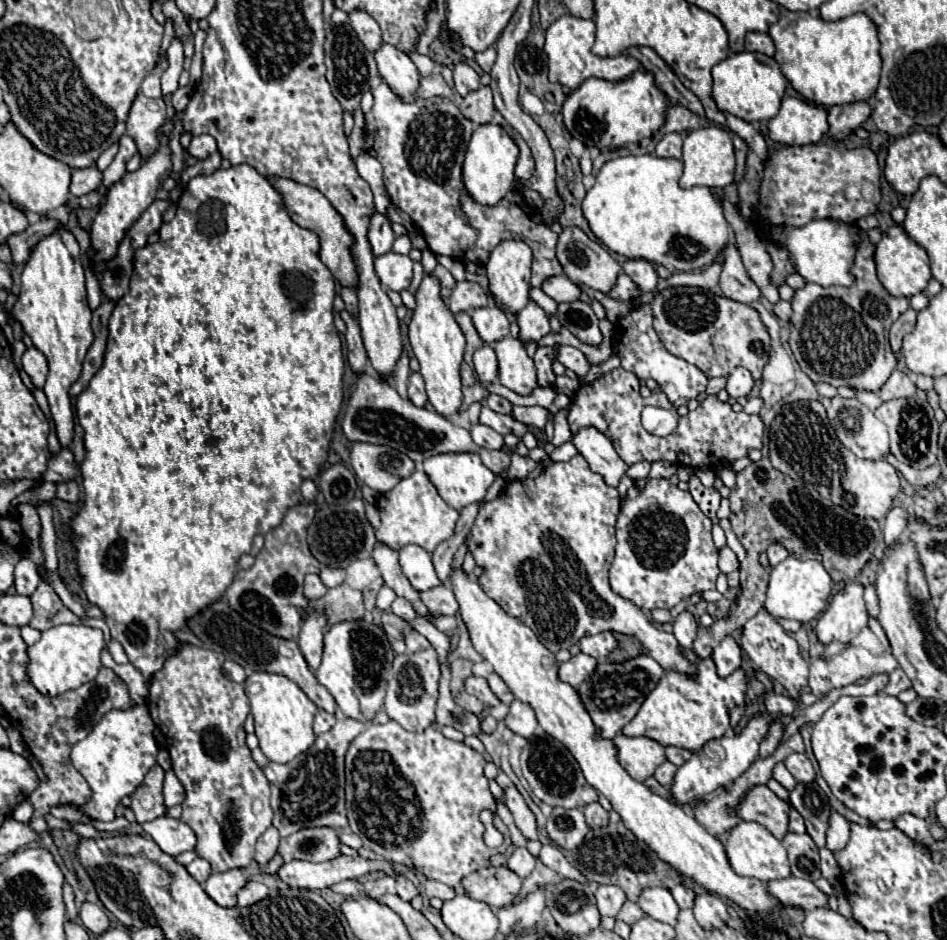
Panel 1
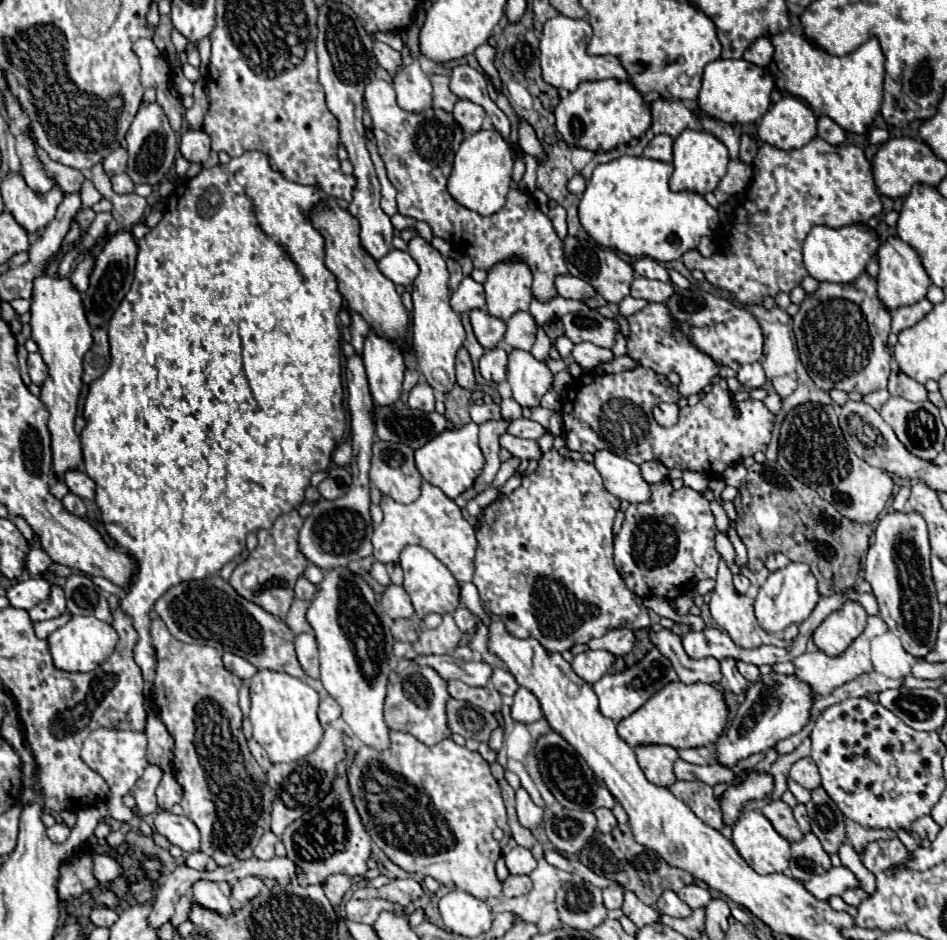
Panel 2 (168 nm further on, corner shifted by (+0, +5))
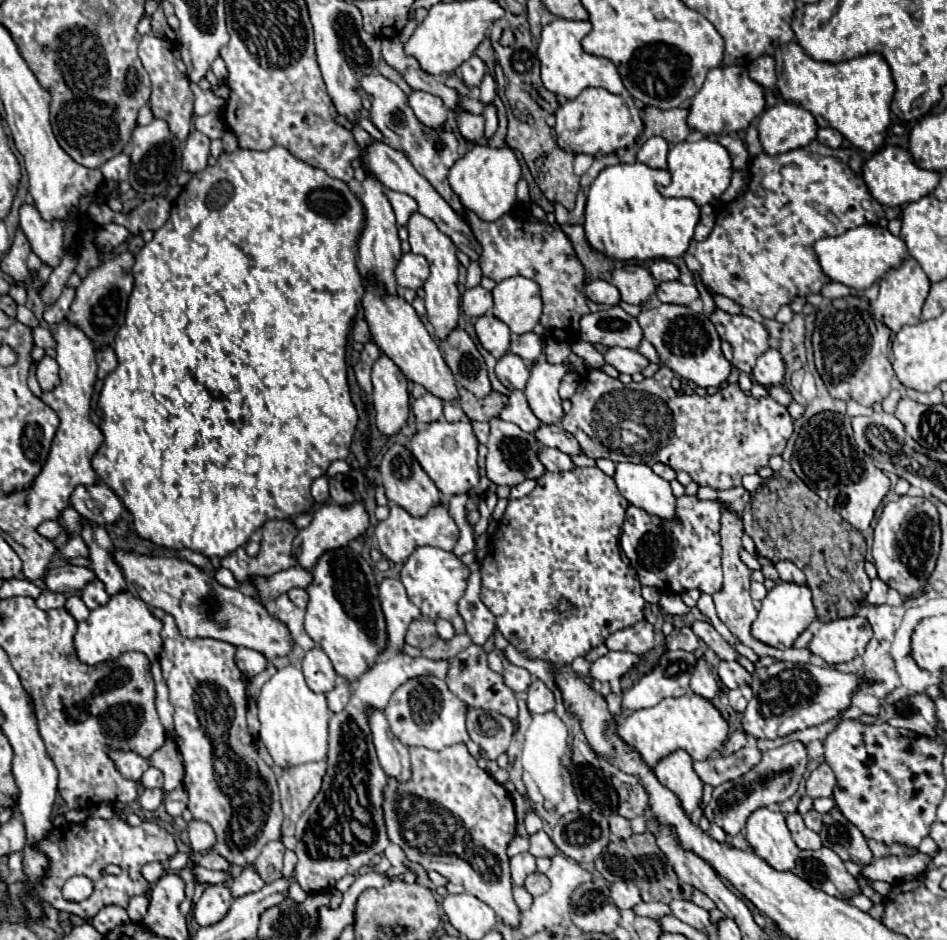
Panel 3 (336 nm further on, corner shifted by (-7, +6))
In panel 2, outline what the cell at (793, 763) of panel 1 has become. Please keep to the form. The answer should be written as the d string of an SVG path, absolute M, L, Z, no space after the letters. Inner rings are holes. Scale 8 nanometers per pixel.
M803 757L803 759L795 761L791 767L791 777L805 789L815 789L821 785L821 775L811 757Z

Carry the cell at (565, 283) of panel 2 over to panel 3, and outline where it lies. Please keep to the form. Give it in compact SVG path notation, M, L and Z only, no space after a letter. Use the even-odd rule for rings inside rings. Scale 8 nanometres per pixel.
M594 280L590 284L586 284L584 288L584 294L596 302L596 304L608 304L608 306L614 306L620 302L620 294L618 294L618 288L606 280Z

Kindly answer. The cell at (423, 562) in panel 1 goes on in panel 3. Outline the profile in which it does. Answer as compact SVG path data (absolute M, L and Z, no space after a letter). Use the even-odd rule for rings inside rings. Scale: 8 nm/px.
M422 546L422 548L416 548L412 556L404 562L402 572L400 572L400 582L404 584L410 602L414 602L422 610L422 618L432 620L432 622L436 618L444 618L454 626L456 634L464 634L466 626L464 626L462 616L458 614L458 600L462 598L466 590L468 576L470 576L468 566L464 566L454 552Z

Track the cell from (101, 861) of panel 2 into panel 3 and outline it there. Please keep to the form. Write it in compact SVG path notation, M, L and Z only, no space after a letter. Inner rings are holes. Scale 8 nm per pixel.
M150 862L150 864L146 864L146 866L142 868L142 874L146 876L146 880L148 880L150 884L154 884L154 882L164 874L164 868L162 868L160 862Z

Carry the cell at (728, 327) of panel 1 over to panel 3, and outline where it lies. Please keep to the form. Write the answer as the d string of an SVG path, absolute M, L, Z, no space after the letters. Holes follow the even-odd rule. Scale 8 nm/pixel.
M716 310L710 316L710 320L714 322L720 338L732 344L734 368L746 374L752 374L756 358L770 348L766 328L748 316L742 316L742 314L732 316L732 314L726 314L724 310Z

